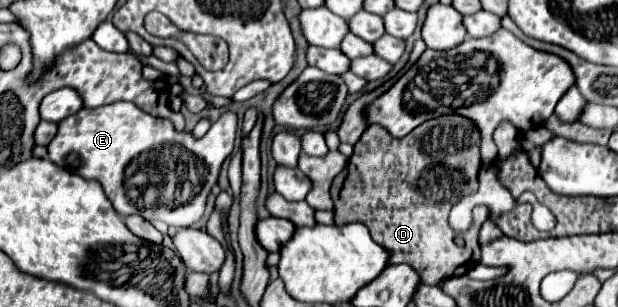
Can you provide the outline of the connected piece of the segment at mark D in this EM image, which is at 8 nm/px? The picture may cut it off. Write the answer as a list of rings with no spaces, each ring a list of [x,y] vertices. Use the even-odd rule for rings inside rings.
[[[443,115],[439,119],[425,121],[407,135],[407,139],[391,139],[387,131],[379,125],[369,125],[361,139],[353,145],[353,155],[349,157],[345,169],[337,175],[331,187],[331,197],[335,203],[335,223],[363,223],[373,241],[389,251],[389,263],[407,263],[411,265],[423,283],[437,285],[443,279],[465,275],[473,267],[461,267],[465,263],[477,265],[481,259],[479,249],[479,229],[489,217],[485,205],[473,209],[473,225],[465,233],[445,229],[451,207],[469,193],[477,191],[477,173],[479,173],[479,131],[475,123],[461,119],[459,115]]]

